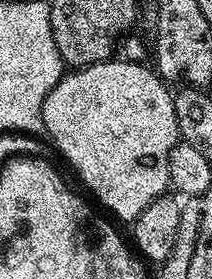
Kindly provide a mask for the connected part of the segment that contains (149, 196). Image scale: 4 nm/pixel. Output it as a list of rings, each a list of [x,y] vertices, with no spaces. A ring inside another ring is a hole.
[[[114,58],[86,68],[66,71],[43,102],[44,131],[49,132],[48,139],[52,147],[61,151],[62,158],[97,195],[98,202],[126,222],[137,220],[139,214],[143,214],[143,210],[155,202],[155,198],[170,191],[169,159],[171,150],[179,143],[174,93],[152,67],[145,66],[136,60]]]

